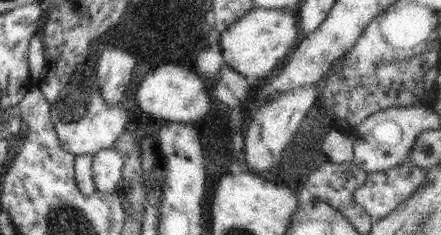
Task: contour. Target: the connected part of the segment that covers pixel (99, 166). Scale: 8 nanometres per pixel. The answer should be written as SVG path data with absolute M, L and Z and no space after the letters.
M111 146L92 155L94 187L107 194L116 192L117 185L124 177L123 157Z

